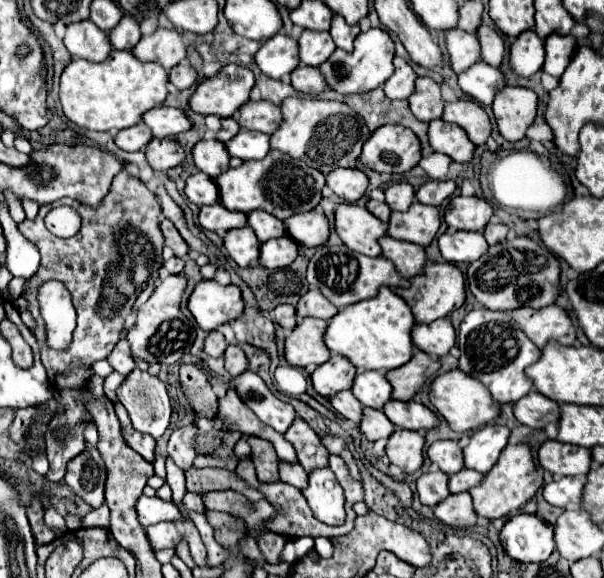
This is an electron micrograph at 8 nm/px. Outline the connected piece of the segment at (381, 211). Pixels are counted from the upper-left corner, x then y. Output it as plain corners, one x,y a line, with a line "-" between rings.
368,200
366,208
368,208
376,218
380,218
382,222
388,222
388,216
390,216
390,212
392,212
386,202
378,202
378,200

